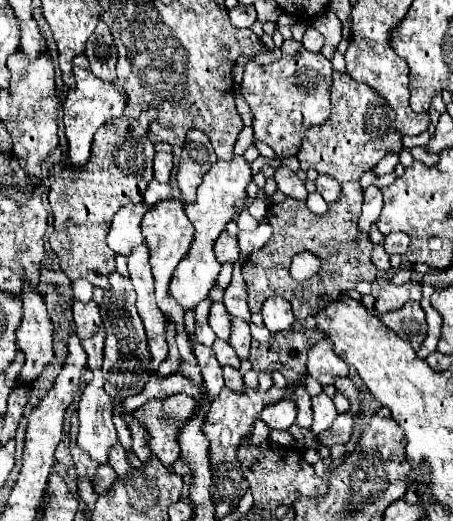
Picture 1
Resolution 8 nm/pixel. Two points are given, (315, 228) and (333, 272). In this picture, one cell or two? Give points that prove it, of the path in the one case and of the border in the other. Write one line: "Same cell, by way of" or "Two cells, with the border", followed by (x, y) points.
Same cell, by way of (331, 243), (343, 257)

